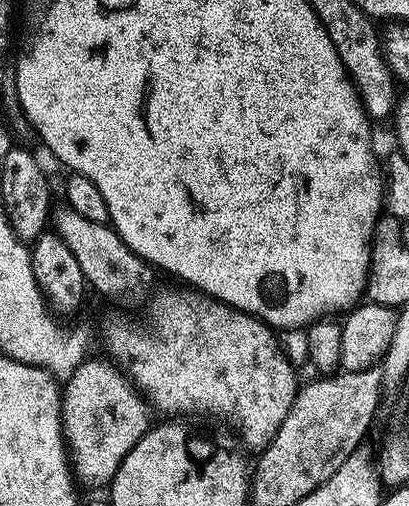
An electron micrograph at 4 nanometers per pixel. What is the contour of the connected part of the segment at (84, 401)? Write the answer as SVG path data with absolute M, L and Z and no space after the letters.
M80 360L79 366L66 378L61 389L62 439L65 442L66 456L69 458L69 469L74 480L78 484L80 481L87 489L99 489L102 485L103 488L110 486L125 455L133 451L135 444L143 438L143 434L149 428L147 422L149 411L140 394L128 384L124 374L123 377L119 374L122 372L118 368L106 360L103 361Z

